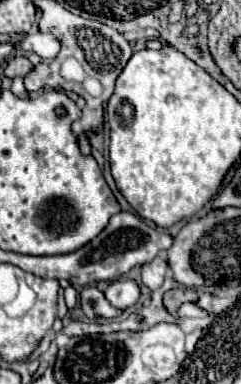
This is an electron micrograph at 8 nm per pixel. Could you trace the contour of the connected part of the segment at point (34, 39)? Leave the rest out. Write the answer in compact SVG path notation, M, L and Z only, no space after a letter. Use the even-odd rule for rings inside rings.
M40 32L24 36L18 42L18 46L22 46L24 50L36 52L44 60L52 60L58 54L58 50L60 50L60 42L52 34L40 34Z

